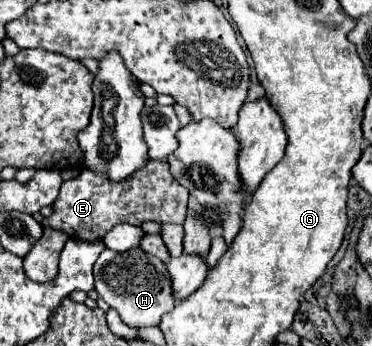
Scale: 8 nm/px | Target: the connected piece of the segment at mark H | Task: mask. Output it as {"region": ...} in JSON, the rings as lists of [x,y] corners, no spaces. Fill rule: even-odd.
{"region":[[[133,248],[123,254],[103,250],[95,262],[93,274],[99,298],[103,298],[111,308],[115,308],[121,320],[131,328],[157,326],[161,322],[161,316],[171,312],[177,304],[167,266],[157,256],[149,256],[141,248]]]}

